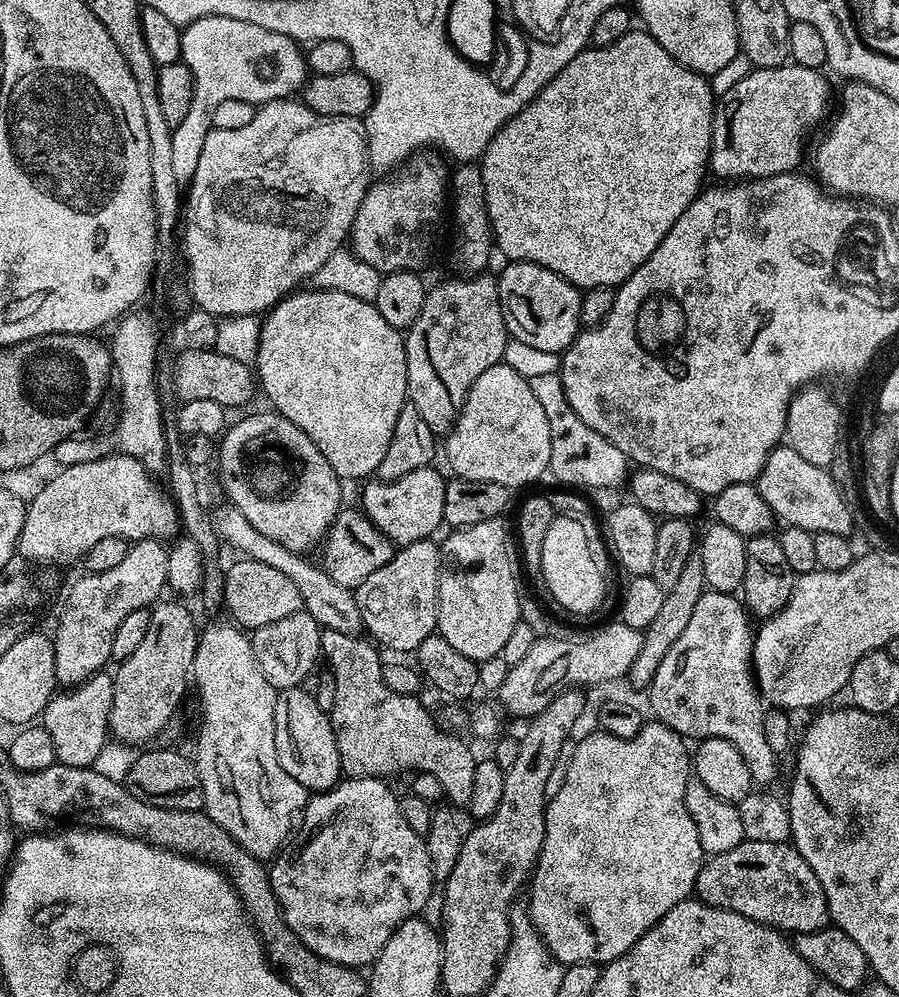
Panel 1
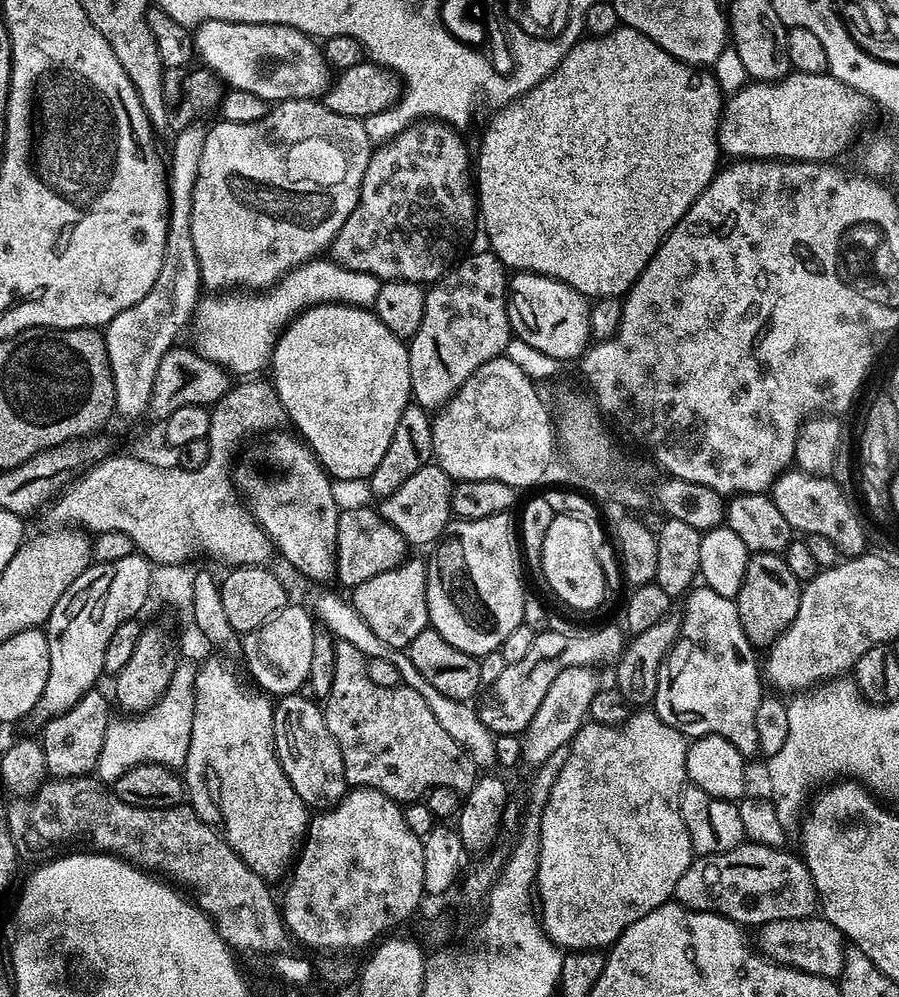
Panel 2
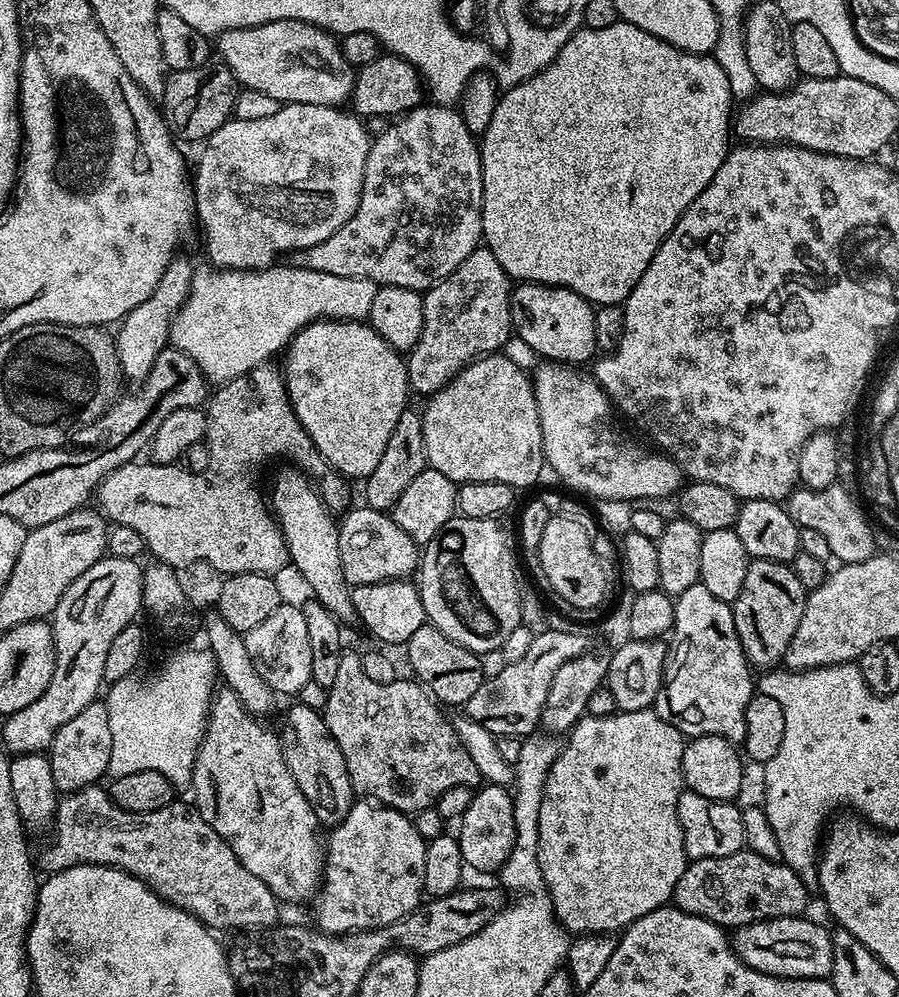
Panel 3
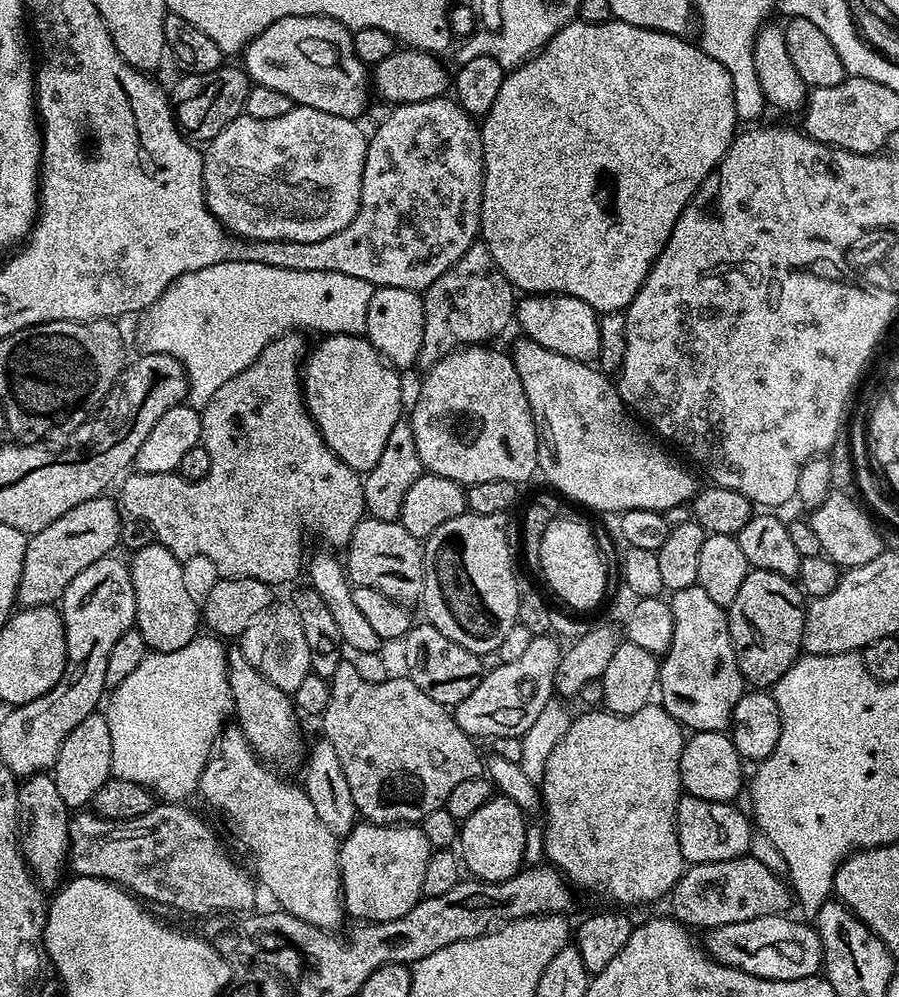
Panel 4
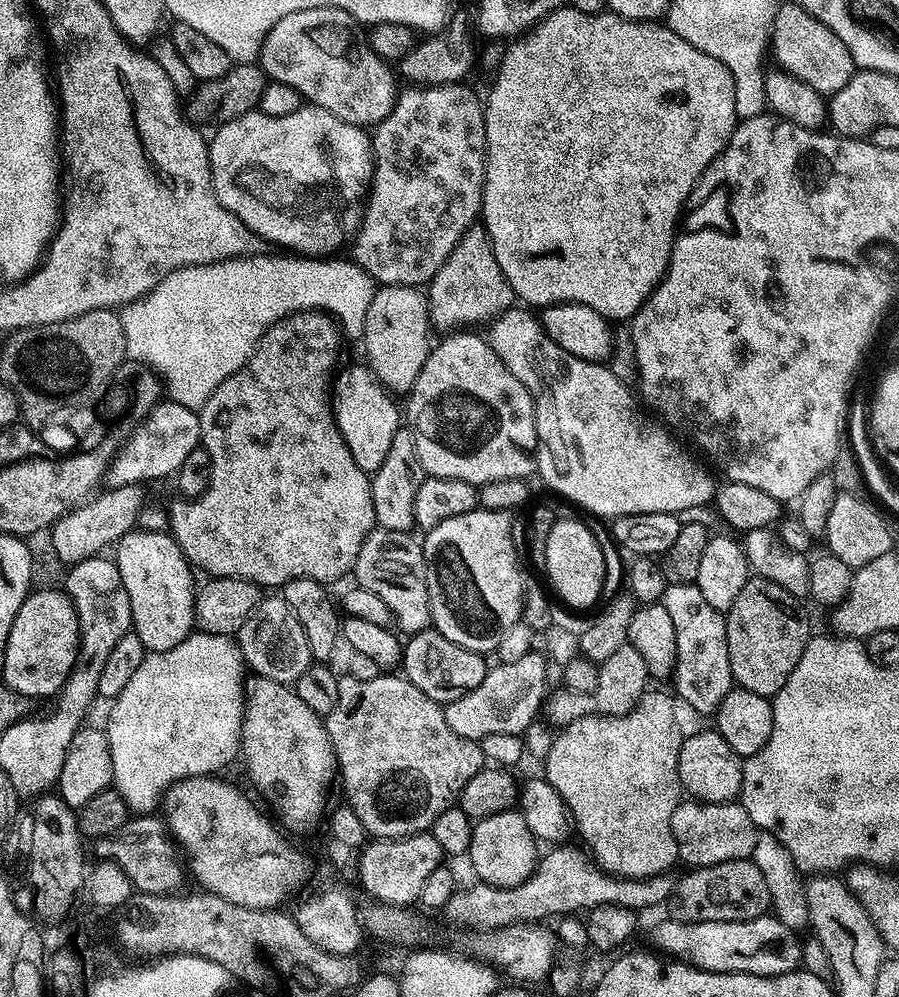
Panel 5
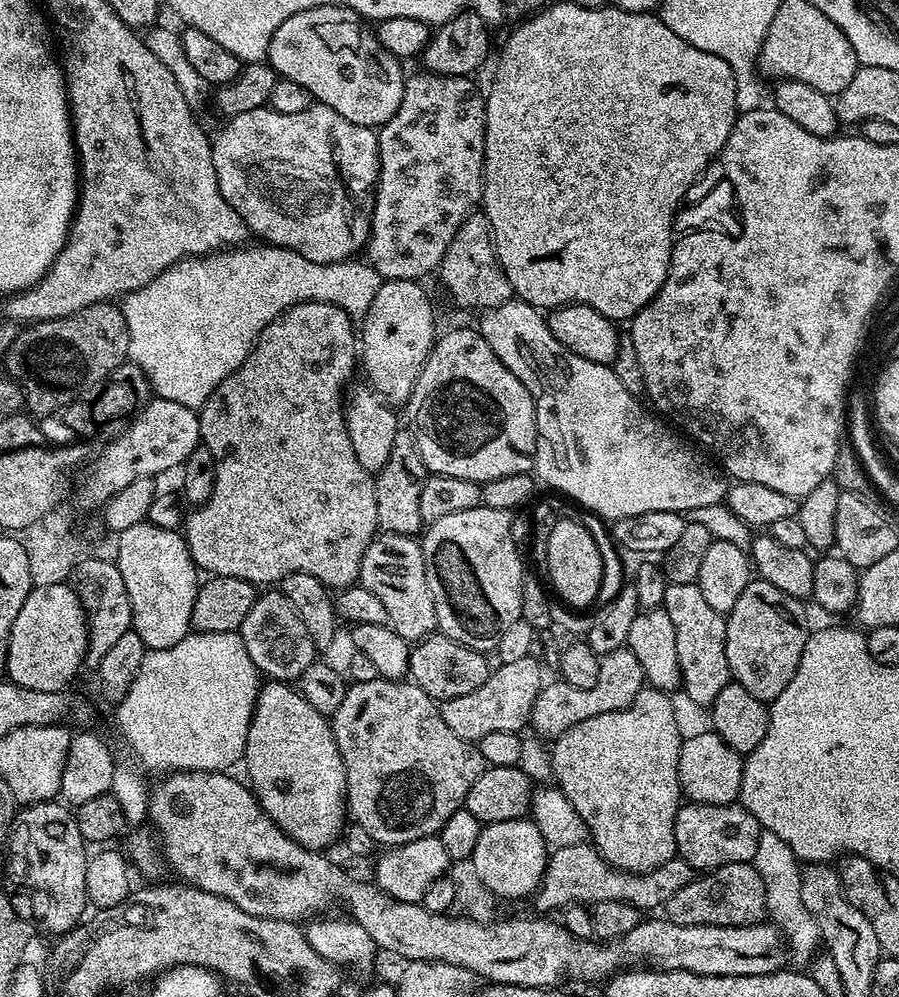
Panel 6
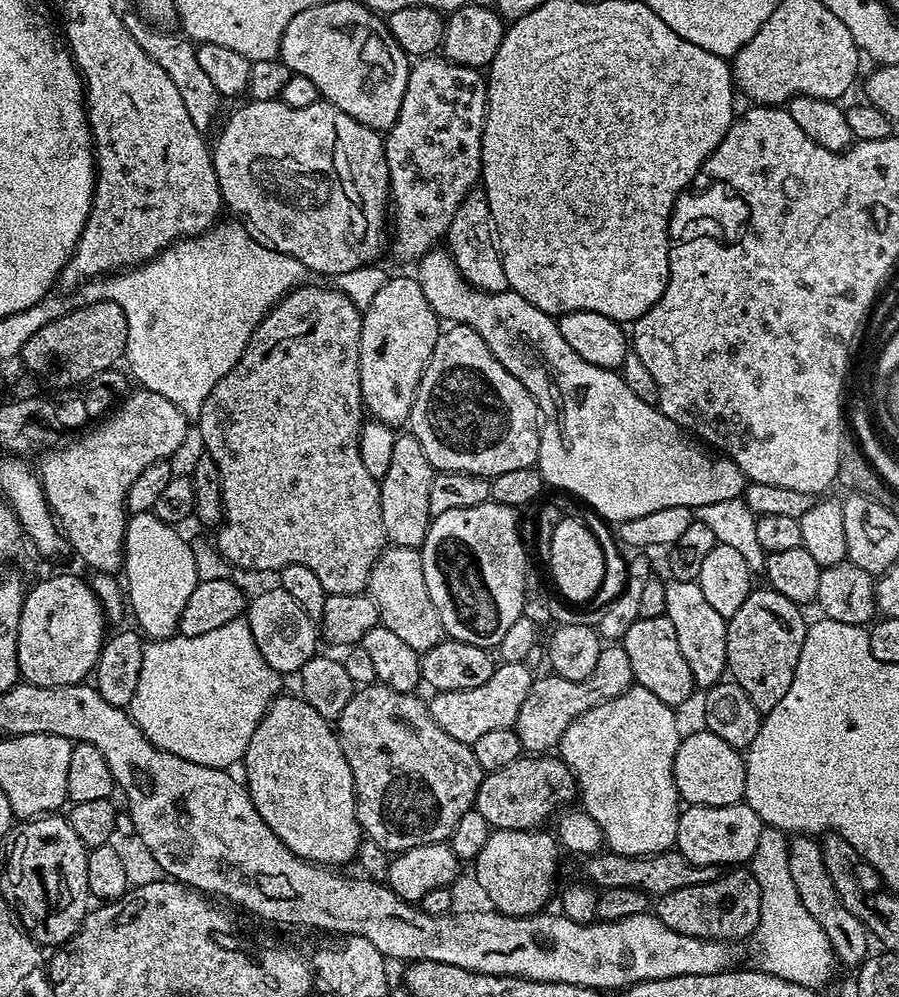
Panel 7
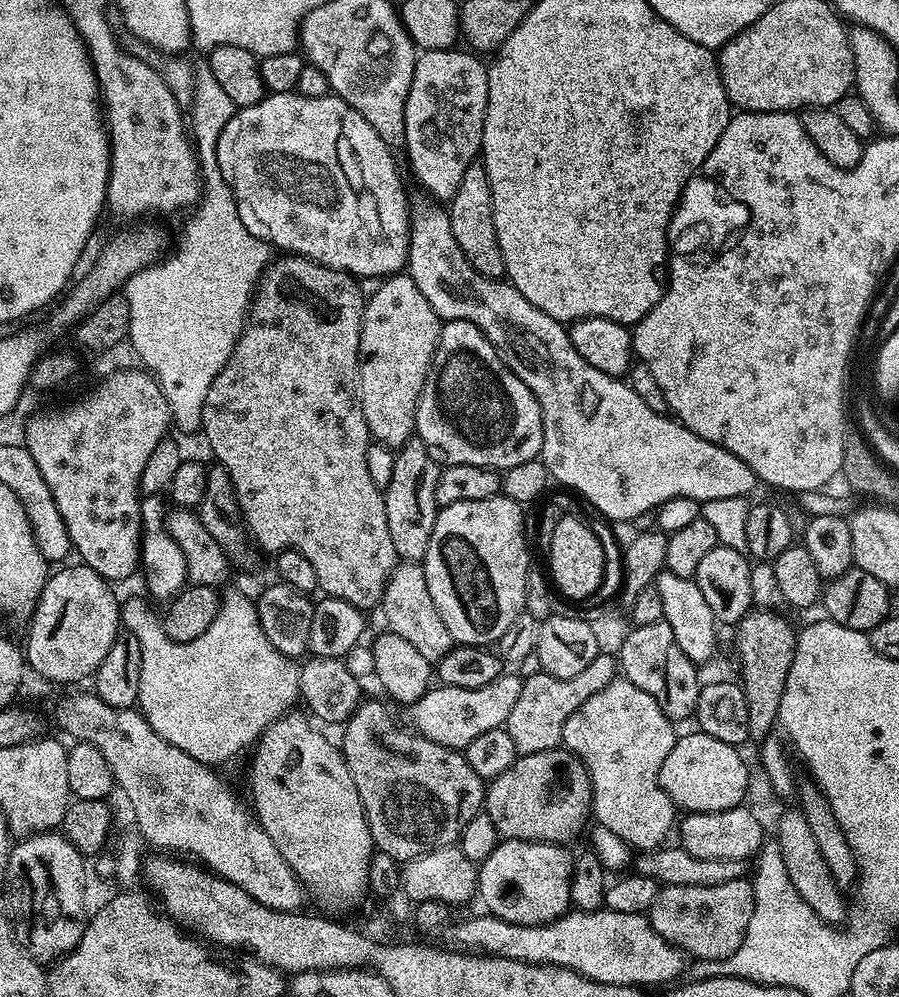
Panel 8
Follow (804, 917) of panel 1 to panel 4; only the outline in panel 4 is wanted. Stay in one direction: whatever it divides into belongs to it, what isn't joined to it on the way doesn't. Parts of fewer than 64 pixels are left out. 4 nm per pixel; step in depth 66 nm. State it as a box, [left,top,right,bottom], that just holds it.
[671,854,794,930]

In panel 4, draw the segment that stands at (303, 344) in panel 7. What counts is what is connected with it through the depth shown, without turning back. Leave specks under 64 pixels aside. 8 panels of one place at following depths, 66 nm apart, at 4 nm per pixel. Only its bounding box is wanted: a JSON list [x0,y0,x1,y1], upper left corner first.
[118,330,365,586]

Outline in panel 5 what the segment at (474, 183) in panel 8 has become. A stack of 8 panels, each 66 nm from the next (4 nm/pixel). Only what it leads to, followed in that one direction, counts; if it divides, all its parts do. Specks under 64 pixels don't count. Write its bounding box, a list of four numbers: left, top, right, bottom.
[426,222,514,334]

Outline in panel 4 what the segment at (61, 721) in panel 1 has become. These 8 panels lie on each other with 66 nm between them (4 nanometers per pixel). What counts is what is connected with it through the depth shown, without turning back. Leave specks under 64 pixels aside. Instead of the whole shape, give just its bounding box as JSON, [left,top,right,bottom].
[50,711,114,810]

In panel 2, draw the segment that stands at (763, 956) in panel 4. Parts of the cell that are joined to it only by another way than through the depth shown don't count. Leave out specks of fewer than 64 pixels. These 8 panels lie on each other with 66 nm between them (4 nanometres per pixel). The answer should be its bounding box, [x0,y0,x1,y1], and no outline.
[758,918,846,981]

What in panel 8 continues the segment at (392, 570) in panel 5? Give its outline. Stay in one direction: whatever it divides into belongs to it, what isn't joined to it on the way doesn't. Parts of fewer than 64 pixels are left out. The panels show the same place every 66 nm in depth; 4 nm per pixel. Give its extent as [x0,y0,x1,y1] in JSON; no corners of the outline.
[384,562,454,662]

